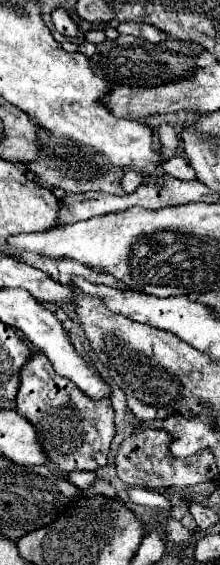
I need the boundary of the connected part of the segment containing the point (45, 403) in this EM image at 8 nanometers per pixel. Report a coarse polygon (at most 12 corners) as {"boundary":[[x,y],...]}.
{"boundary":[[34,353],[16,411],[62,473],[106,465],[110,399],[92,401]]}

